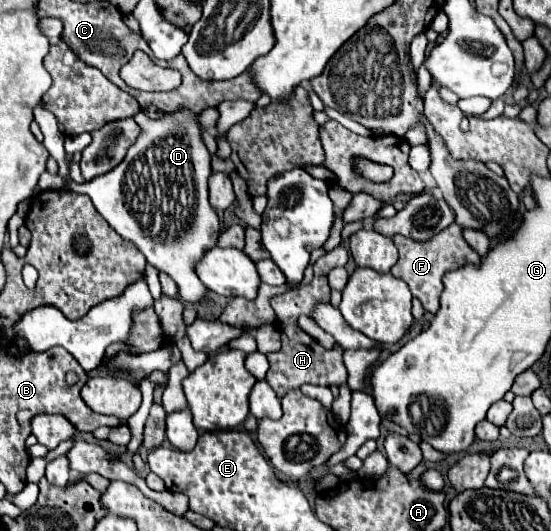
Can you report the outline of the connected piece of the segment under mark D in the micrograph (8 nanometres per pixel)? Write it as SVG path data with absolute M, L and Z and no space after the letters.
M138 110L134 120L140 124L142 134L114 170L84 184L65 182L60 174L44 172L38 186L42 190L59 190L68 184L72 192L88 194L104 220L124 240L132 242L148 264L166 272L176 282L182 302L204 302L208 290L194 272L194 262L216 246L220 222L208 202L210 152L202 144L200 124L186 110L156 120Z

